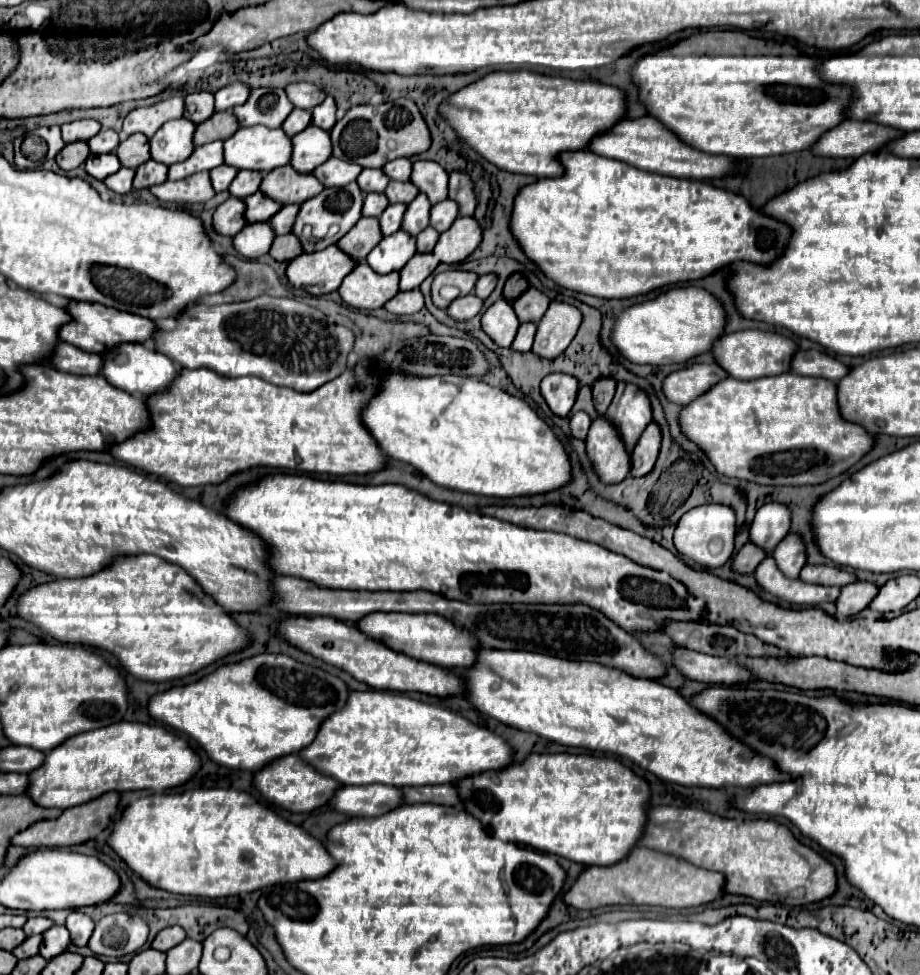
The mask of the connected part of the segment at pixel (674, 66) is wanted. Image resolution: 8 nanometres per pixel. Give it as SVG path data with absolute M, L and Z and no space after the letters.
M705 30L705 32L695 32L693 36L673 44L671 48L655 50L655 52L639 58L631 70L631 76L637 84L641 98L645 100L649 112L657 120L661 120L669 130L673 130L685 144L689 144L697 150L709 152L709 154L725 154L725 156L733 156L733 158L763 158L763 156L779 156L779 154L811 150L825 132L829 132L831 128L839 126L845 120L843 108L847 108L847 100L851 100L851 92L847 92L847 88L839 88L837 84L823 84L823 80L819 80L819 72L815 72L815 64L817 64L817 60L801 54L801 50L793 42L781 44L781 42L749 36L747 32L741 32L741 30Z

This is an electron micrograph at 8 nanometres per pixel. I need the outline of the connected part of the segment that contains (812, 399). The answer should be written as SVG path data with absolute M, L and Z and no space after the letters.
M795 372L751 382L727 378L681 410L681 428L689 440L707 452L719 474L767 486L821 484L845 474L875 446L875 438L869 432L863 432L859 424L847 424L839 416L835 384L827 378L805 378Z

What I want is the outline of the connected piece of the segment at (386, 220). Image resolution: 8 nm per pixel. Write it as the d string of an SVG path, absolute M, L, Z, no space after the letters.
M389 204L387 210L381 214L381 232L383 236L389 236L401 228L403 214L407 210L407 204Z

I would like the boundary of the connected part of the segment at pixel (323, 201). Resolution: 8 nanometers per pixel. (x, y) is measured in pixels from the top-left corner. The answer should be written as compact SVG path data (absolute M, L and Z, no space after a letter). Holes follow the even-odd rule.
M351 182L351 184L343 186L343 188L325 188L325 190L323 190L319 196L315 196L315 198L311 198L311 200L303 202L303 204L301 204L301 212L299 212L299 216L297 216L297 222L295 222L295 226L293 226L293 232L295 232L295 234L301 238L305 252L323 250L325 246L335 244L335 242L337 242L337 240L343 236L343 232L347 232L347 228L353 228L353 226L357 224L357 220L363 216L363 214L361 214L363 200L365 200L363 190L357 186L357 182ZM323 216L327 216L327 218L331 218L331 216L333 216L333 222L335 222L335 224L339 224L339 226L341 226L341 230L339 230L335 236L331 236L331 238L315 240L315 238L311 236L313 218L323 218Z

